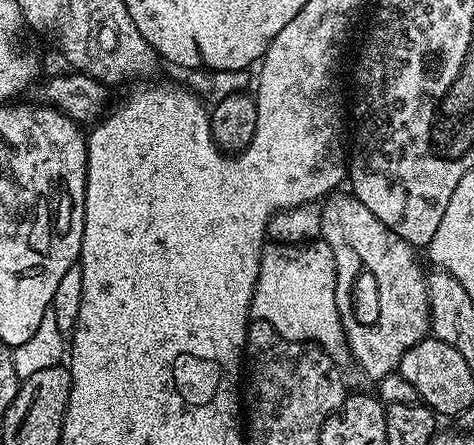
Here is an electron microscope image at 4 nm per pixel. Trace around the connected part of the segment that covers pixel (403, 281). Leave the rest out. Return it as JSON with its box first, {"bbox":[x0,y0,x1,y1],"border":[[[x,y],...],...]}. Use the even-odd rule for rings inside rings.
{"bbox":[320,193,429,381],"border":[[[351,193],[340,194],[333,194],[323,204],[320,213],[320,235],[323,242],[328,243],[334,253],[337,272],[356,271],[360,266],[364,266],[372,274],[373,281],[376,282],[376,299],[380,302],[380,308],[376,311],[376,320],[373,323],[359,323],[352,316],[352,287],[344,280],[344,277],[337,278],[336,281],[336,304],[340,319],[344,322],[344,338],[348,341],[351,358],[354,363],[356,359],[357,365],[373,381],[379,381],[399,368],[406,349],[414,349],[414,345],[418,345],[418,341],[429,338],[426,271],[420,268],[420,263],[416,260],[417,248],[402,241],[402,237],[398,237],[398,233],[394,233],[394,229],[386,229],[386,225],[382,225],[382,221],[378,221],[378,217],[374,217],[374,213],[370,213],[370,209],[366,209],[366,205],[362,205],[362,201],[358,201],[355,195]]]}

